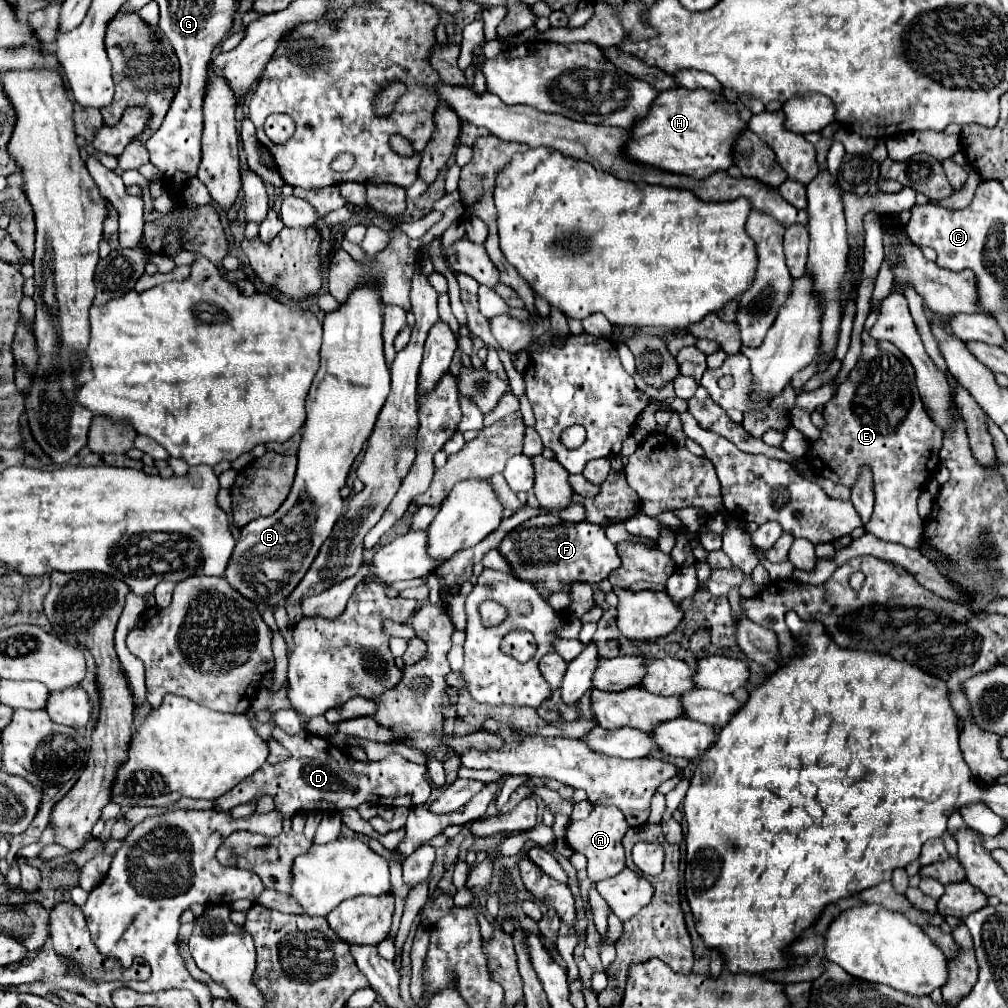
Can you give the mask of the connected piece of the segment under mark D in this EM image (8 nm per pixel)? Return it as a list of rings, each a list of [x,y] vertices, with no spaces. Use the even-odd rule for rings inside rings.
[[[249,709],[245,715],[249,715],[249,721],[259,737],[265,741],[273,737],[289,751],[289,759],[277,765],[263,763],[235,789],[225,793],[223,797],[217,797],[213,801],[215,811],[229,811],[237,805],[259,801],[261,797],[269,795],[275,801],[275,811],[281,813],[283,819],[291,819],[295,813],[341,811],[345,807],[359,807],[365,801],[383,807],[419,807],[425,805],[431,797],[431,785],[427,781],[425,765],[411,763],[401,755],[389,755],[381,761],[357,761],[347,751],[335,747],[323,737],[319,739],[313,735],[313,741],[309,741],[311,735],[307,731],[289,737],[275,723],[259,723],[253,709]]]

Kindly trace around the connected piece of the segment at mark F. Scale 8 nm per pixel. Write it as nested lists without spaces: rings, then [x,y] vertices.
[[[537,515],[517,529],[513,529],[499,551],[511,563],[515,577],[529,583],[539,583],[547,591],[559,591],[561,583],[599,583],[609,577],[617,565],[621,565],[617,557],[615,545],[605,537],[605,529],[587,521],[567,523],[559,515]]]

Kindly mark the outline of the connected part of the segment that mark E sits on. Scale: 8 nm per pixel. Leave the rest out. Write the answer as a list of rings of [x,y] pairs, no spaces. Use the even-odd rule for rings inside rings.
[[[869,313],[865,321],[865,329],[861,335],[863,351],[855,369],[839,385],[837,395],[825,405],[823,417],[827,425],[821,429],[821,439],[811,443],[809,447],[809,463],[813,465],[815,475],[827,477],[835,483],[851,487],[861,465],[869,465],[873,469],[873,491],[875,491],[875,509],[867,523],[867,531],[875,537],[891,543],[901,543],[909,549],[919,549],[923,543],[923,519],[917,513],[917,497],[925,489],[929,477],[935,473],[939,465],[939,447],[941,447],[941,427],[929,417],[919,397],[915,385],[915,369],[909,359],[889,341],[877,341],[869,335],[877,313]]]

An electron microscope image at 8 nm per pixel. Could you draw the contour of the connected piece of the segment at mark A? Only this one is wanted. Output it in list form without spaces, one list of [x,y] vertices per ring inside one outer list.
[[[593,807],[591,815],[587,819],[571,821],[567,825],[565,841],[573,851],[583,853],[587,857],[587,875],[593,883],[613,877],[625,869],[625,851],[623,851],[621,839],[627,833],[627,829],[629,829],[629,825],[623,817],[623,813],[613,807]]]

